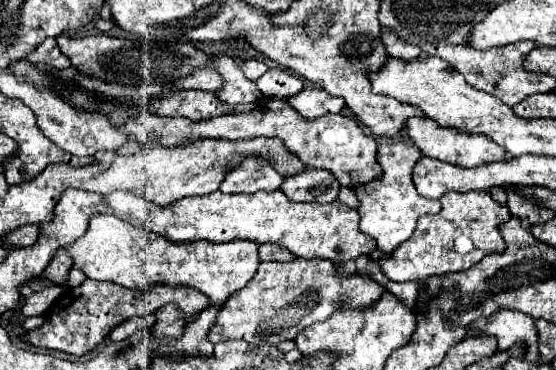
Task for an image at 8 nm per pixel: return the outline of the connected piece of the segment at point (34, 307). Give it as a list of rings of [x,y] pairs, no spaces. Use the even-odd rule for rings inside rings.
[[[52,284],[43,291],[33,291],[28,285],[23,285],[19,291],[25,297],[23,305],[23,315],[25,317],[39,316],[47,312],[49,307],[57,301],[58,297],[63,294],[63,287]],[[27,303],[29,307],[27,307]]]

